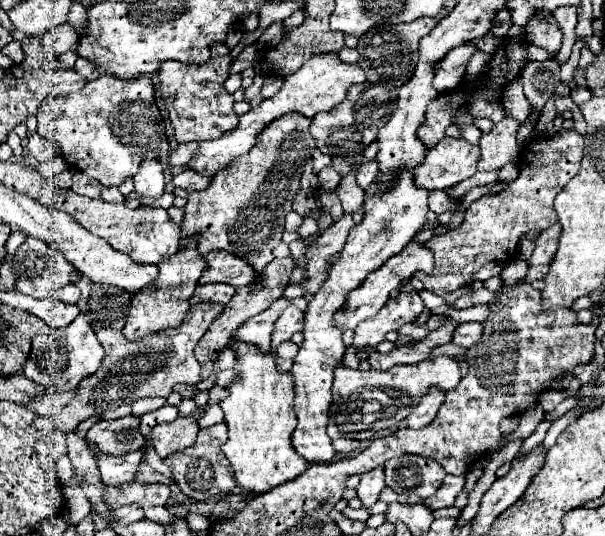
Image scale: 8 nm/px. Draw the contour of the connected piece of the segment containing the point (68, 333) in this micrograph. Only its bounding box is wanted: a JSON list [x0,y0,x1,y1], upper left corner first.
[23,314,105,392]

